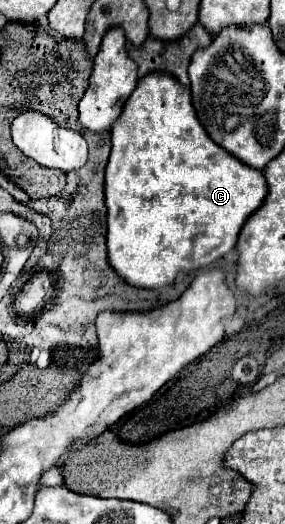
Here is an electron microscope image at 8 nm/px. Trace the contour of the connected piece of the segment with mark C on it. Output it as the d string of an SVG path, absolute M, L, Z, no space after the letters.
M153 72L153 74L145 74L139 82L135 92L129 96L129 100L123 106L123 112L119 114L119 118L113 122L111 128L111 156L109 156L109 164L107 164L107 172L105 172L105 198L107 198L107 248L109 248L109 258L111 258L111 266L115 266L117 274L123 276L123 280L127 284L133 286L141 286L141 288L163 288L165 284L171 284L177 276L177 272L185 270L197 270L197 268L205 268L211 262L215 262L217 258L221 258L225 252L233 250L239 238L239 232L245 224L245 220L263 204L265 196L267 196L267 180L263 170L251 168L247 164L243 164L239 158L231 156L227 150L221 150L219 144L215 144L207 130L203 128L203 124L197 118L197 112L191 104L191 90L189 86L183 86L177 78L173 78L171 74L163 74L163 72Z

